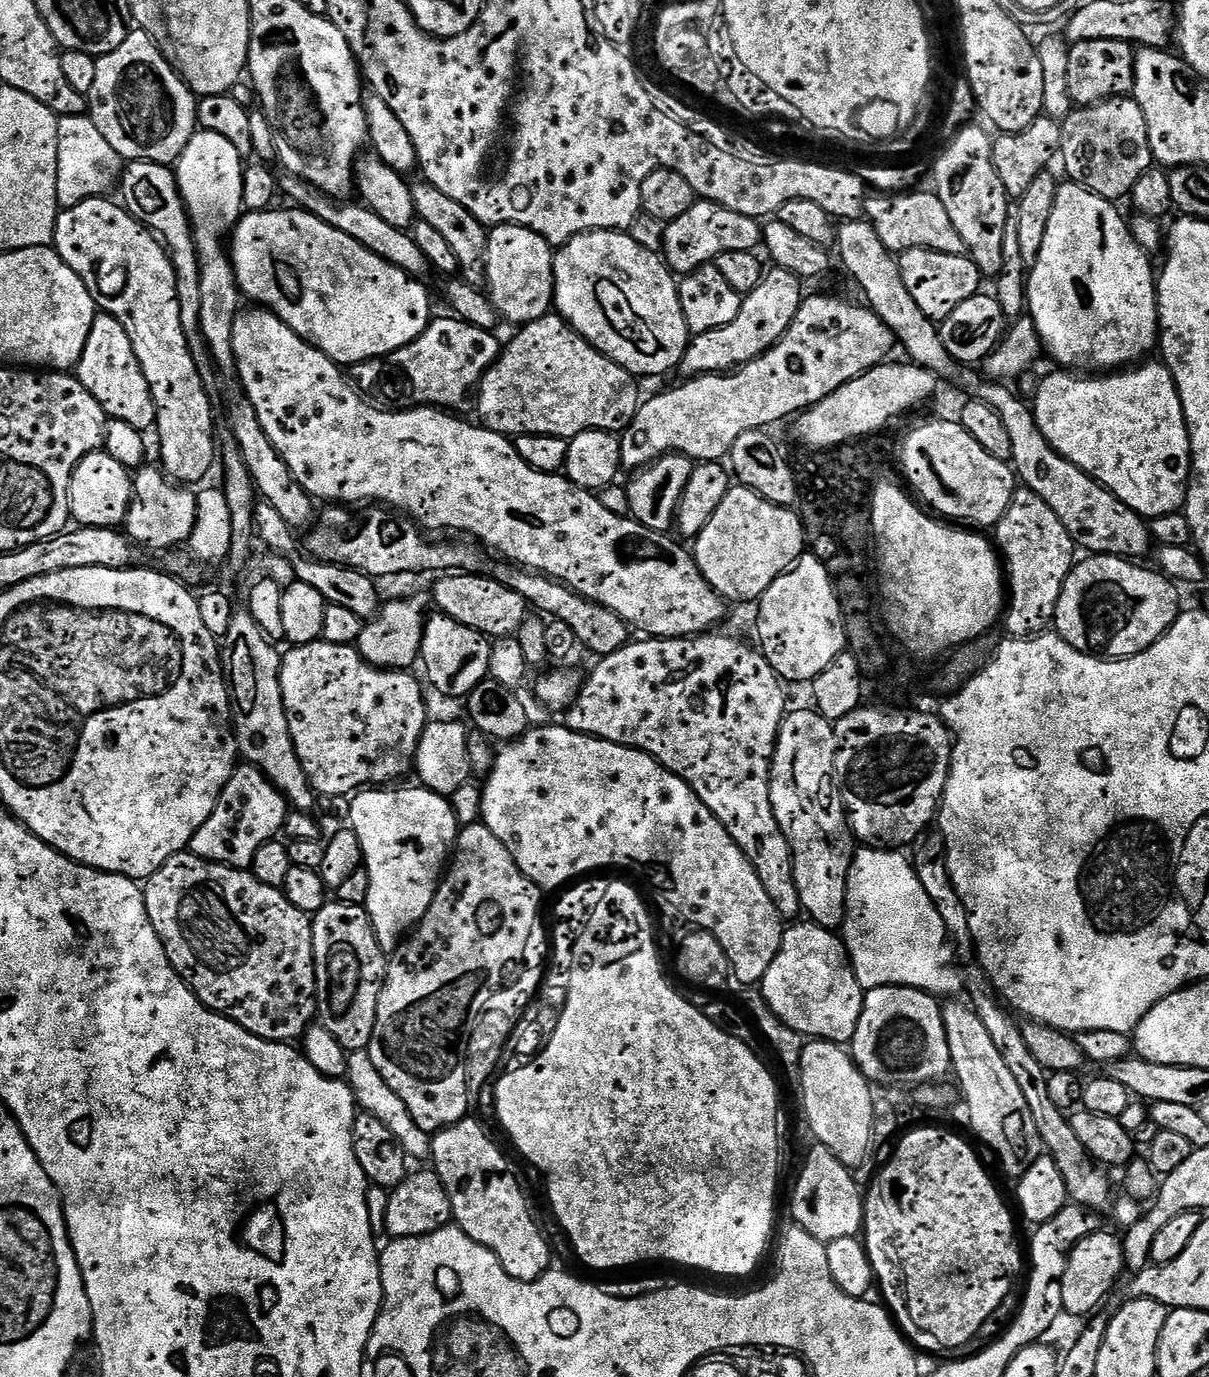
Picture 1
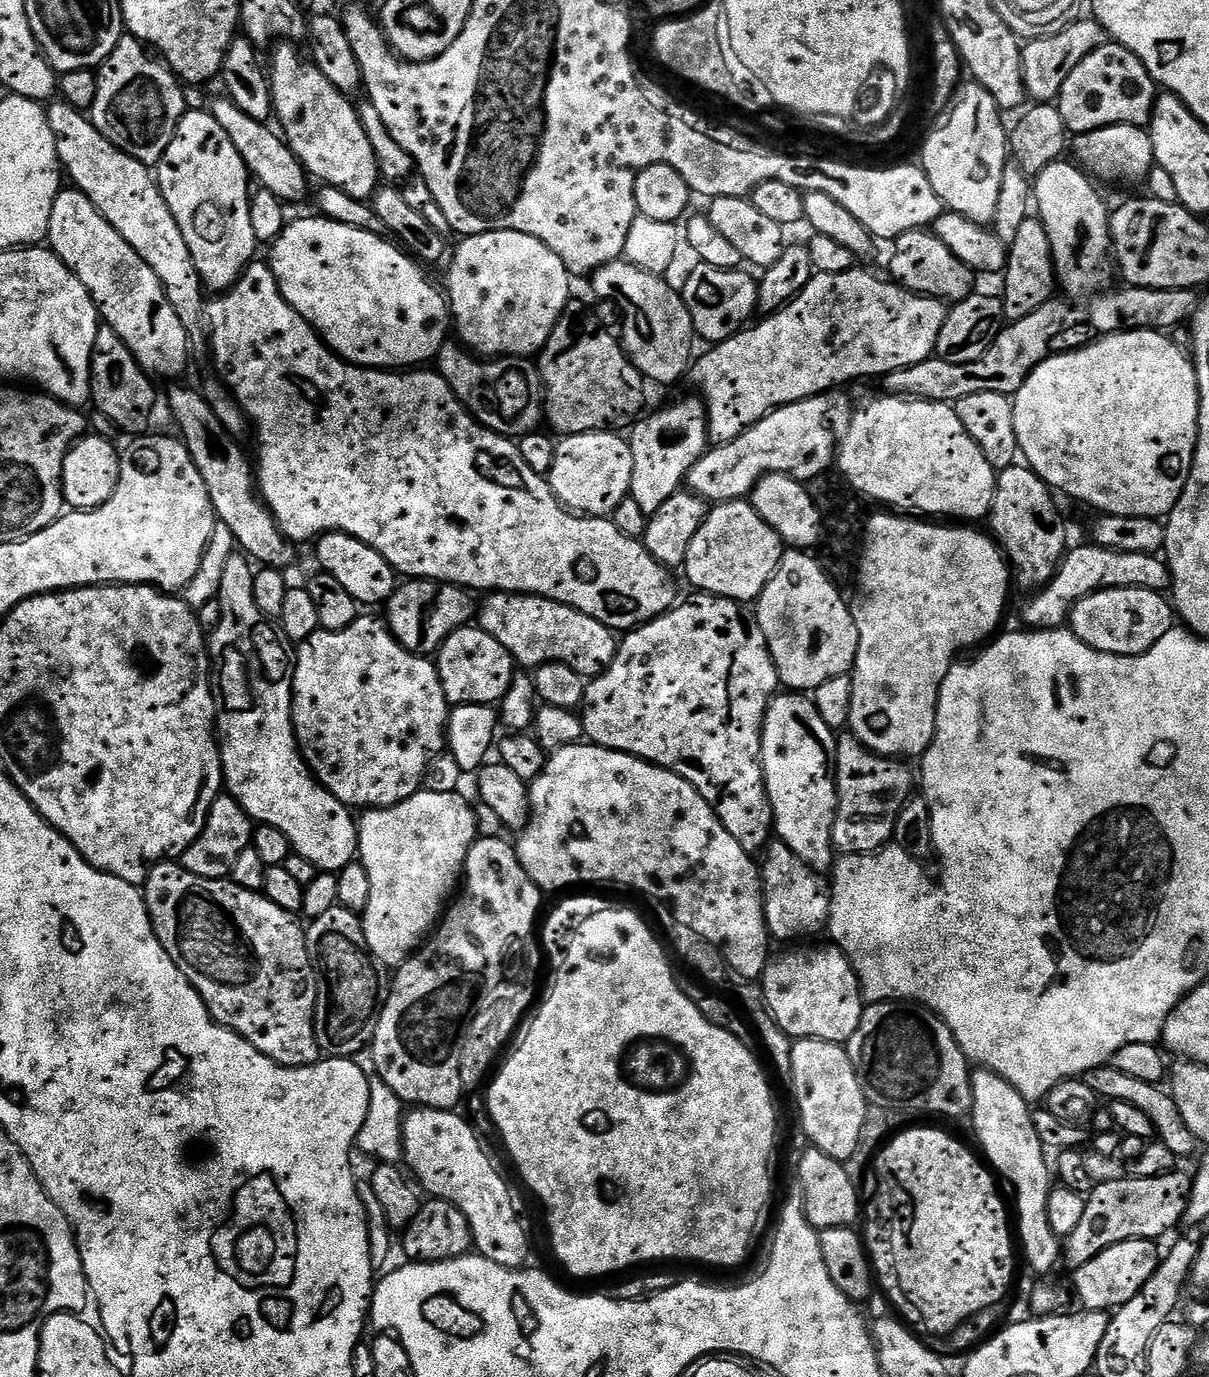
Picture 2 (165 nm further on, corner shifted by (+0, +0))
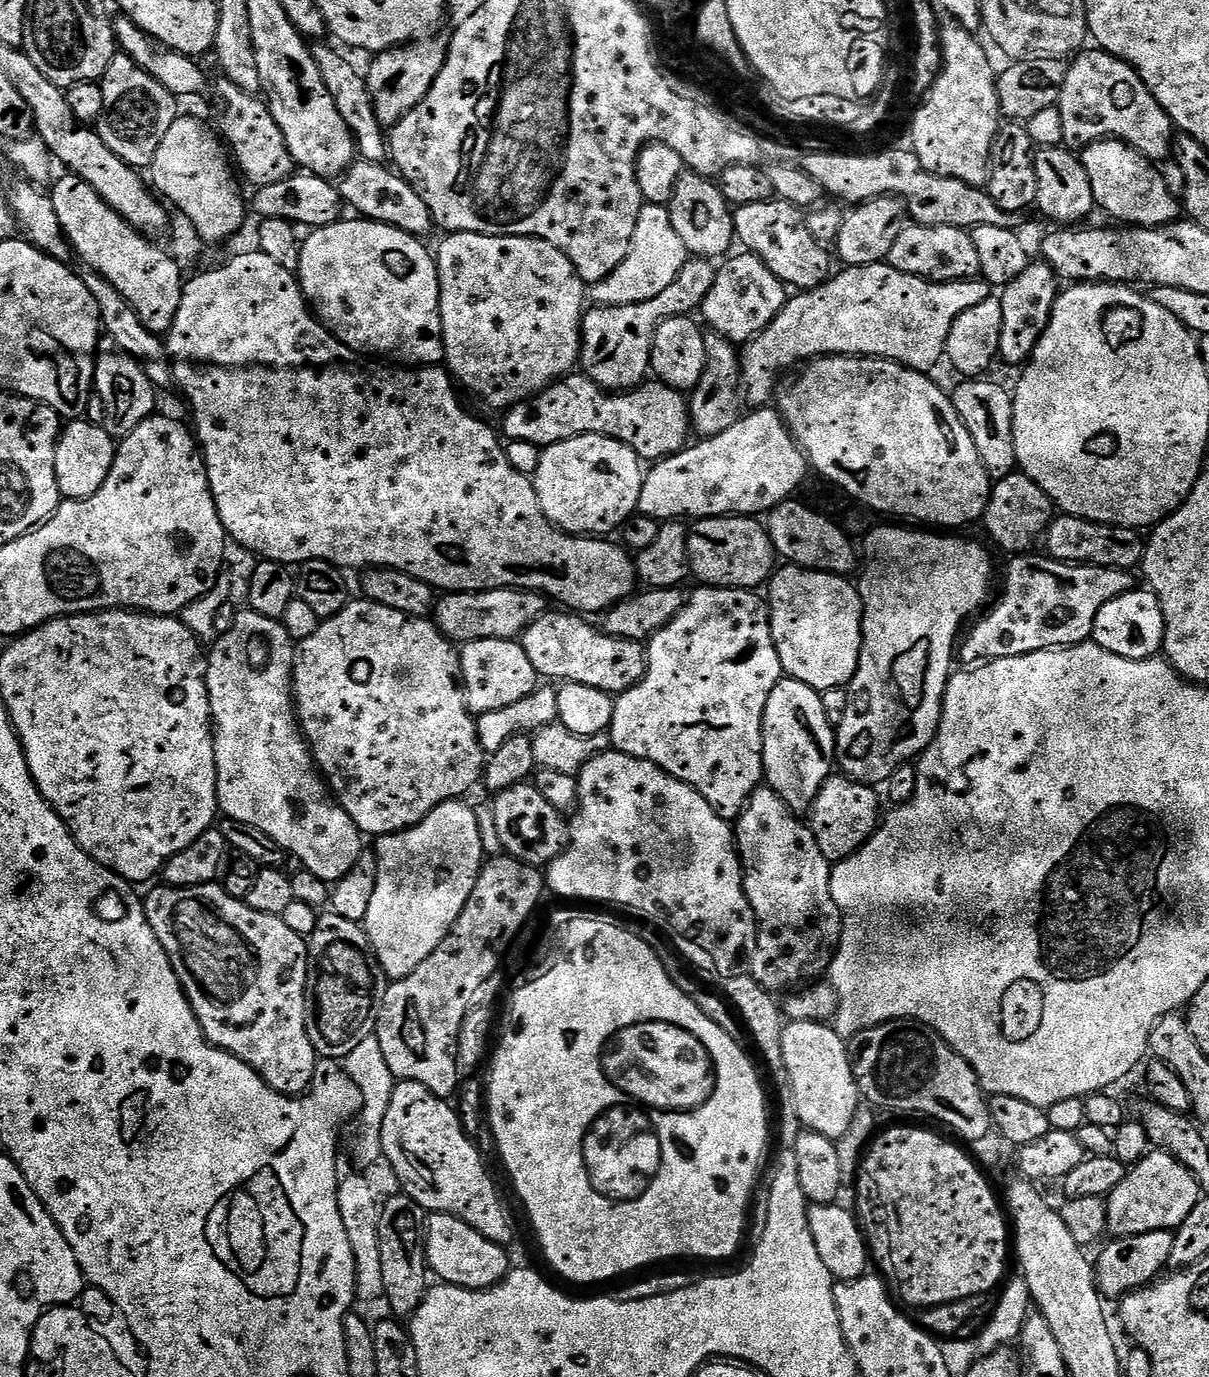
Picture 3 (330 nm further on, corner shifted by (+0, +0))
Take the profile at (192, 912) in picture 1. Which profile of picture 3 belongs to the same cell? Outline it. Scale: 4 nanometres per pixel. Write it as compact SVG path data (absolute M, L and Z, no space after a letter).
M219 883L195 884L189 888L159 887L154 889L149 896L145 895L143 897L146 918L158 938L158 942L162 942L162 950L166 950L173 970L178 974L180 985L184 987L184 992L188 995L188 1000L192 1004L192 1009L202 1026L208 1043L222 1049L224 1052L234 1054L242 1062L249 1064L275 1092L280 1092L284 1096L298 1096L307 1092L312 1086L318 1057L314 1046L310 1042L310 1034L308 1033L308 1022L310 1019L310 969L308 966L308 946L305 937L294 934L294 930L290 930L290 926L286 926L283 916L271 916L270 914L262 914L258 910L254 910L245 901L226 894L226 890L221 888Z

